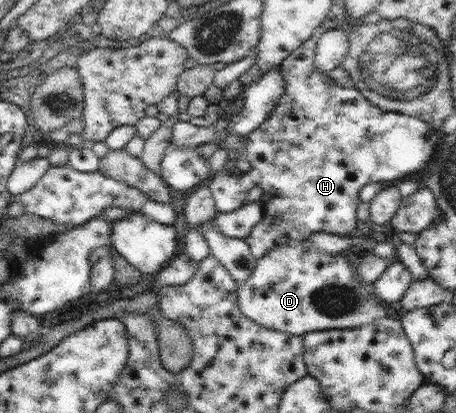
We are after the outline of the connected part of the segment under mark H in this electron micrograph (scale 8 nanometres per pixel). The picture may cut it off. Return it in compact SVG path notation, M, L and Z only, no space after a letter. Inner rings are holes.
M310 38L284 59L278 67L280 72L282 72L282 78L284 78L284 93L281 95L280 101L278 101L276 107L268 113L268 119L266 119L260 127L256 127L252 133L244 136L244 151L242 151L240 155L246 154L251 167L260 170L262 182L259 185L262 188L262 201L266 201L266 203L262 205L264 218L262 218L254 228L250 229L250 234L248 234L245 239L246 243L250 246L252 255L257 260L264 257L264 255L270 252L270 250L276 245L287 244L288 242L297 243L299 240L309 239L309 236L317 231L340 234L341 236L351 235L351 232L356 229L356 223L358 223L357 207L361 202L359 197L360 189L368 183L380 182L382 179L384 179L384 181L394 181L394 179L402 179L402 177L408 177L408 175L414 177L413 173L423 169L424 165L430 161L430 157L434 155L434 147L436 147L436 143L438 143L438 139L440 139L438 135L439 131L430 127L430 124L426 123L426 121L422 121L417 117L412 117L406 114L402 115L402 113L399 112L382 111L382 109L372 105L372 103L370 103L370 101L368 101L366 97L356 89L356 87L353 86L346 88L336 85L330 78L328 72L318 71L318 67L314 67L314 56L316 56L316 39ZM398 125L400 125L400 149L396 149L396 153L394 153L394 157L396 157L396 165L394 165L394 163L392 163L392 165L382 165L382 163L380 163L380 153L384 153L382 143L380 143L382 133L392 131L392 129L398 127Z

